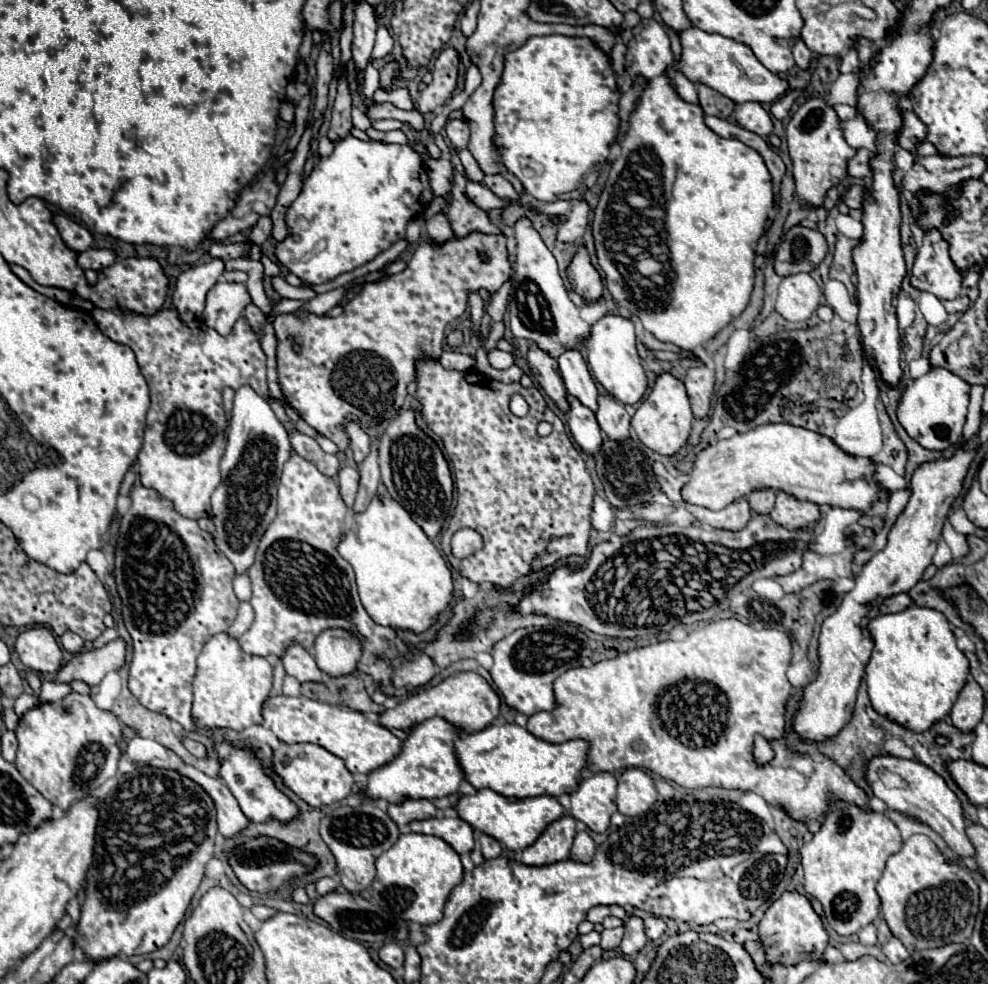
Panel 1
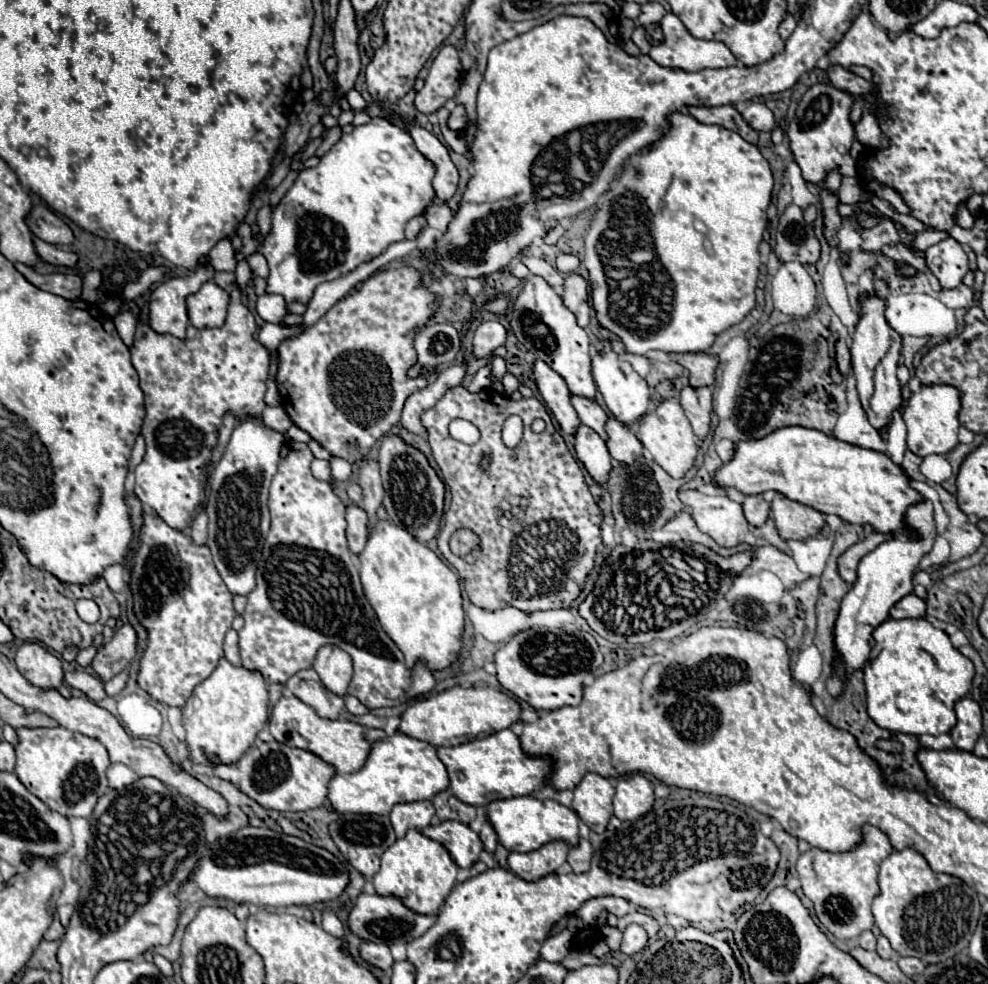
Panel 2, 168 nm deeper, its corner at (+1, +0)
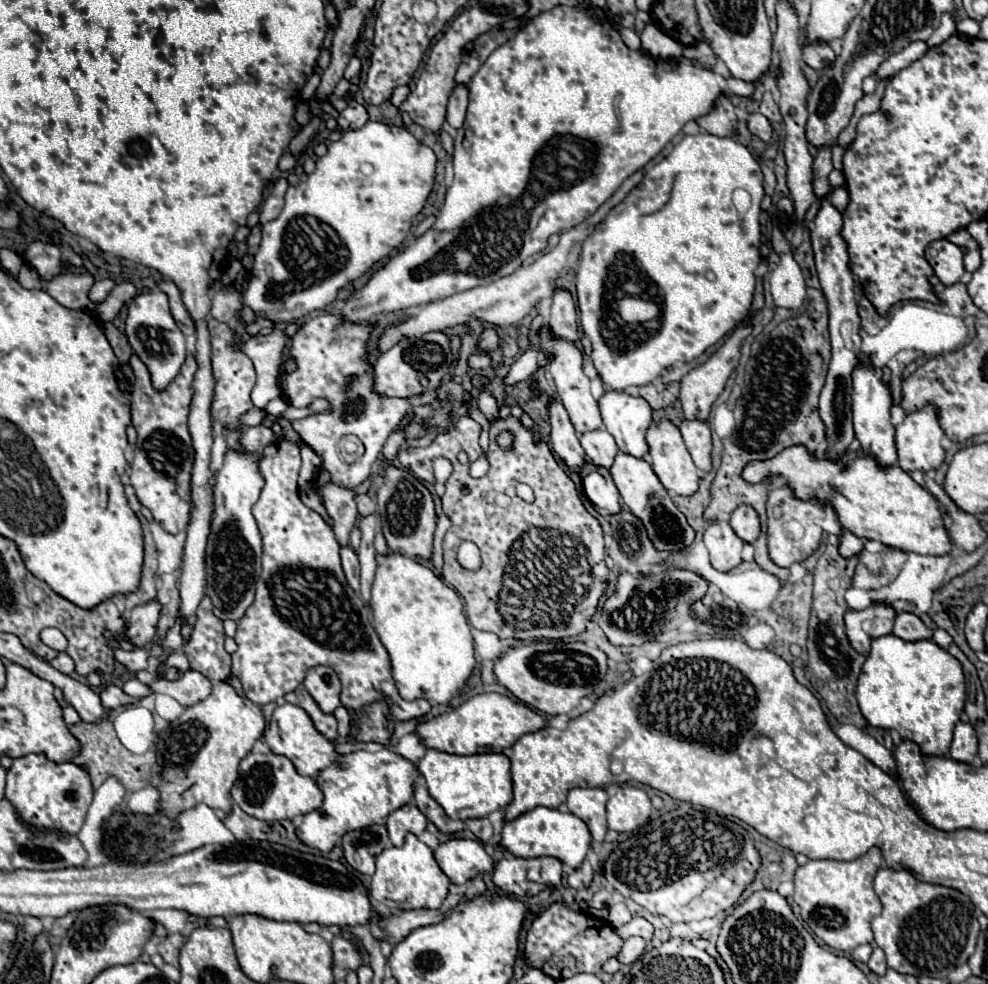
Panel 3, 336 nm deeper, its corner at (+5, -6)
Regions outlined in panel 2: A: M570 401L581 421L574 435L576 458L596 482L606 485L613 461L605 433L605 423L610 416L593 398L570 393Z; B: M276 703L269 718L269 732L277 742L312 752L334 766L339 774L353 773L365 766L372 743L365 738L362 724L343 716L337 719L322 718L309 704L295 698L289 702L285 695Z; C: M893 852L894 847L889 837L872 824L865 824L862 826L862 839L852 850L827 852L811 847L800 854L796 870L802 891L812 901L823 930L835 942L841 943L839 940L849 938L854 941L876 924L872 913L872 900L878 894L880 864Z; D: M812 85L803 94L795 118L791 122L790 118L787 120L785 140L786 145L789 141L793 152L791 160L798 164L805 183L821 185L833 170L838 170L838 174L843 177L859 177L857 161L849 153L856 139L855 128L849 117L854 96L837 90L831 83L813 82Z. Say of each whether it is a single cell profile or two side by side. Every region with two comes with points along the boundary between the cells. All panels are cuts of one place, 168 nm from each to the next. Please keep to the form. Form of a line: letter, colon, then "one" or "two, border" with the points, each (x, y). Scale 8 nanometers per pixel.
A: two, border (581, 426), (588, 426), (594, 429), (605, 440)
B: one
C: one
D: one

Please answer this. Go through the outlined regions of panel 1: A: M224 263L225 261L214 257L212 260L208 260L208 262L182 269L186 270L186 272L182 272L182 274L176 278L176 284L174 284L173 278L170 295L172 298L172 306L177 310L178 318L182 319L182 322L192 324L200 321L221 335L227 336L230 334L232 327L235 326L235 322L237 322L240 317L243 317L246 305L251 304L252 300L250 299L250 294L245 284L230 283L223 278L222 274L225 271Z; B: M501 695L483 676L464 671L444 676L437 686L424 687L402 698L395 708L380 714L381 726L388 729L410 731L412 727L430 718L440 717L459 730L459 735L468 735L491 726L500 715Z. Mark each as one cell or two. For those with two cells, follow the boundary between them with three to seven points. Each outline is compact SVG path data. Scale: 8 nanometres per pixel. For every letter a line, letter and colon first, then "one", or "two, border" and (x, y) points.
A: two, border (223, 278), (205, 294), (200, 320)
B: one

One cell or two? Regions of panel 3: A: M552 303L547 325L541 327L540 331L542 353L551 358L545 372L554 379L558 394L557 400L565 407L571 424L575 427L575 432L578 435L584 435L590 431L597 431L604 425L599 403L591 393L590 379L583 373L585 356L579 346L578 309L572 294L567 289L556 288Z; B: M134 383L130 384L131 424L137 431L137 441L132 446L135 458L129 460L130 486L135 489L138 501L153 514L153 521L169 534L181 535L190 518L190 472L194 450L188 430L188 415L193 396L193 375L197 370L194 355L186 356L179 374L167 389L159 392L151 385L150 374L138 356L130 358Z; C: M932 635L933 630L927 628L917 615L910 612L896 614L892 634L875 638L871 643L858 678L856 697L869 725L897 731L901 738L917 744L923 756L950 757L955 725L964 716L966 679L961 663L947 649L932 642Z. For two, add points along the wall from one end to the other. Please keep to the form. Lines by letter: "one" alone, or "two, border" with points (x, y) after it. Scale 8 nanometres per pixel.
A: two, border (547, 325), (549, 333), (555, 338), (566, 339), (569, 342), (578, 344)
B: one
C: two, border (892, 633), (907, 641), (931, 640)

